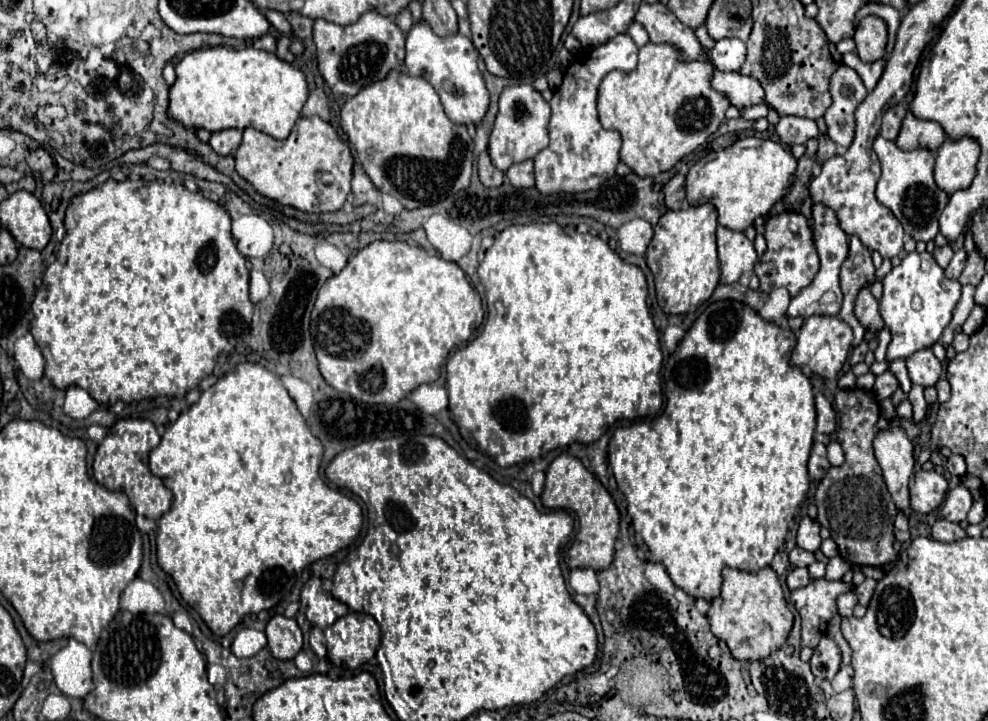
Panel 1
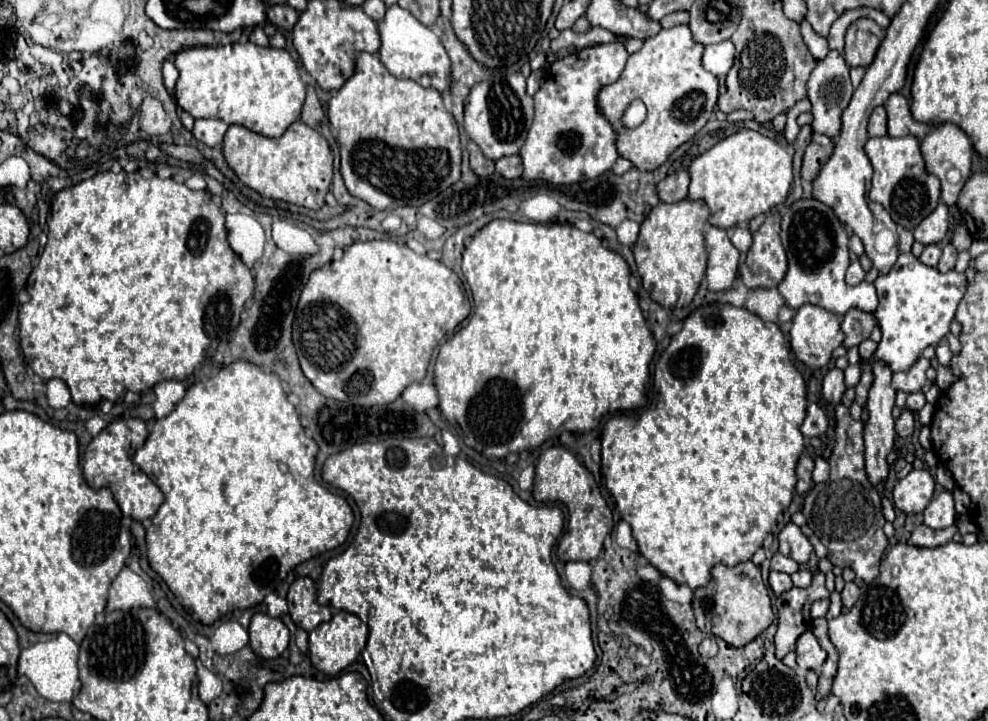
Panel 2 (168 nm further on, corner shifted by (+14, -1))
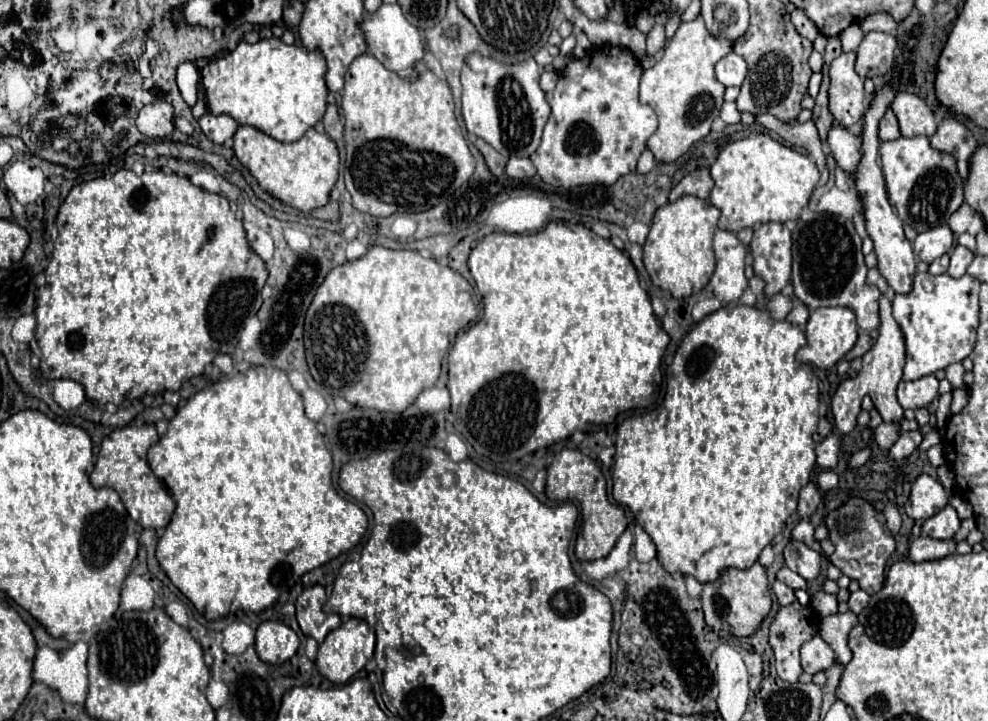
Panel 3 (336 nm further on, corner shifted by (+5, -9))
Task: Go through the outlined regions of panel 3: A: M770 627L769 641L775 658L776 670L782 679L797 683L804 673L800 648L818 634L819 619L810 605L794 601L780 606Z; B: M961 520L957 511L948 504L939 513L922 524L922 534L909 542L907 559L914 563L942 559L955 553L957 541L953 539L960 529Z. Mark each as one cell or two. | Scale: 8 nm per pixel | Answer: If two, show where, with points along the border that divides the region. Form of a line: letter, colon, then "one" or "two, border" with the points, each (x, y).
A: one
B: two, border (922, 534), (934, 538), (952, 539)

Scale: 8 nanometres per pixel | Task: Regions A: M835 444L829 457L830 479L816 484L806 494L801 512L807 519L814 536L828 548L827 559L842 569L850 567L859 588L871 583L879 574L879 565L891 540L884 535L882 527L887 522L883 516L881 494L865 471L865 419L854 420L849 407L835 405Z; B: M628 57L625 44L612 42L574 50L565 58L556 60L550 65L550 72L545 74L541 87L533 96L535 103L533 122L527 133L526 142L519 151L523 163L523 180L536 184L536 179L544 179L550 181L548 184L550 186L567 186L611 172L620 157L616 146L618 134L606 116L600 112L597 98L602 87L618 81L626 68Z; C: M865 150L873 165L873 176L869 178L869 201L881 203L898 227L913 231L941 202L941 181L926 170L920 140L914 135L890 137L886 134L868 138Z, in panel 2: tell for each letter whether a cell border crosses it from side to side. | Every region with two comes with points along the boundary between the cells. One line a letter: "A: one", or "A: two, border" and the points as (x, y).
A: one
B: one
C: one

